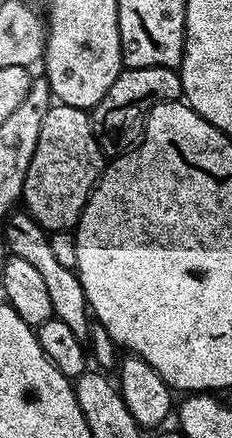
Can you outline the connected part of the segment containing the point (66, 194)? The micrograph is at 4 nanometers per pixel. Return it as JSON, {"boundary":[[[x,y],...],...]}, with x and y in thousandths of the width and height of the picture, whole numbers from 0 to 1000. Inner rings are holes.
{"boundary":[[[267,237],[224,240],[177,274],[159,340],[125,365],[125,393],[99,422],[95,468],[142,505],[198,530],[306,525],[341,514],[341,495],[375,450],[453,377],[453,354],[401,311],[379,253]]]}

